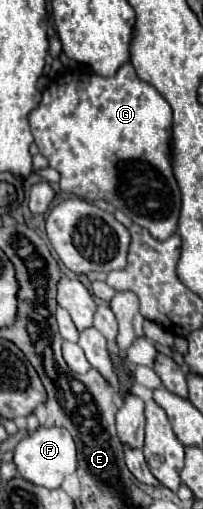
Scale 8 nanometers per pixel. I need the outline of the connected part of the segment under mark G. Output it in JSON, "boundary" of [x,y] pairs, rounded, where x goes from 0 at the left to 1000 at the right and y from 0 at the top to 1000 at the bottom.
{"boundary":[[[635,122],[527,153],[488,145],[310,145],[212,181],[192,208],[143,220],[143,248],[192,303],[212,303],[241,314],[241,326],[300,342],[291,369],[448,397],[527,393],[665,440],[724,448],[773,472],[813,472],[872,452],[892,409],[892,381],[833,318],[842,236],[852,224],[823,196],[803,196],[744,165],[704,161]]]}

